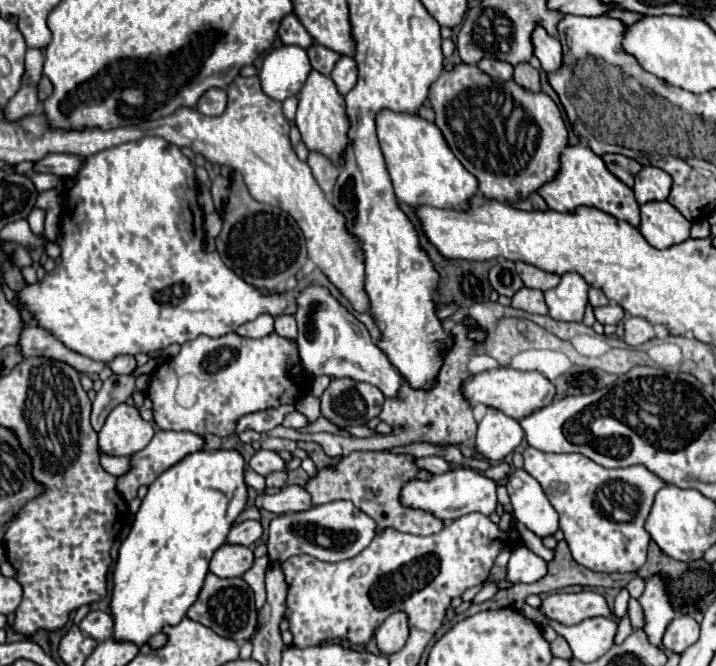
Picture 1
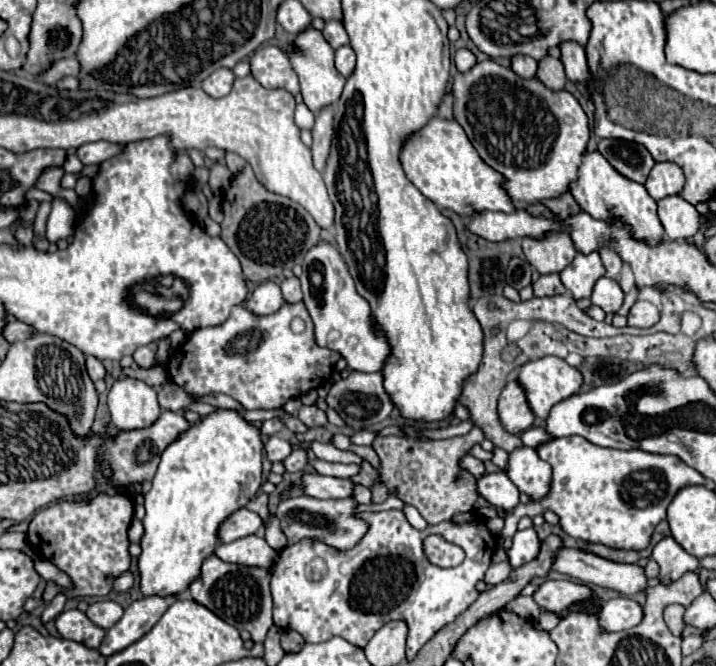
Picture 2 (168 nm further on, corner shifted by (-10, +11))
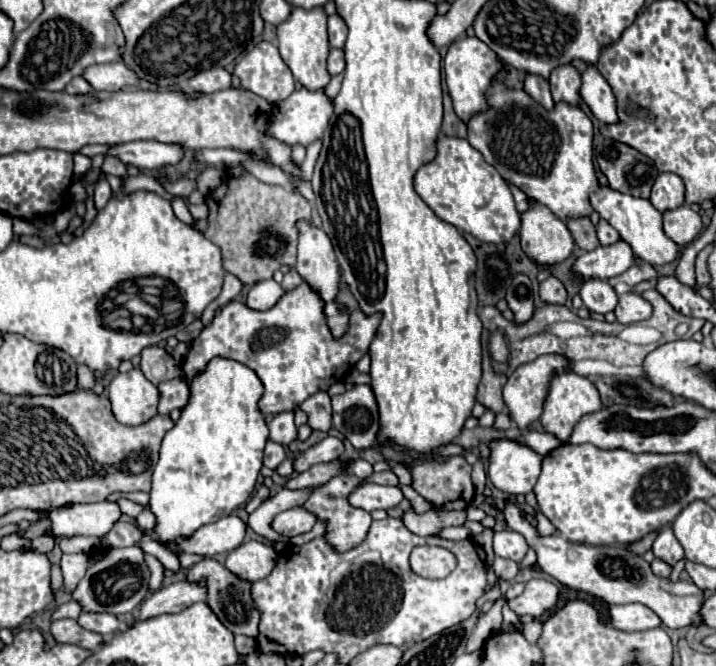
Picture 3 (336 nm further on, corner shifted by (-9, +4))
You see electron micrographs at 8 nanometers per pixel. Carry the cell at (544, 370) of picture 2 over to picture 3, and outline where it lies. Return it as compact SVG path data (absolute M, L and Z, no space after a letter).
M567 370L567 372L559 372L559 374L553 374L551 382L549 382L549 392L547 392L547 398L545 398L545 404L543 404L543 414L541 414L541 424L545 428L545 432L549 434L555 434L557 438L561 438L561 442L565 442L569 436L571 436L571 430L573 430L573 424L587 412L595 412L601 408L601 402L599 402L599 392L597 388L593 386L591 380Z

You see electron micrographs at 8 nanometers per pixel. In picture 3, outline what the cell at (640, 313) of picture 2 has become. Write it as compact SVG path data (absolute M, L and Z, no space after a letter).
M621 294L619 296L619 304L615 308L615 316L621 324L635 324L635 322L643 322L653 314L651 304L639 296L639 294Z

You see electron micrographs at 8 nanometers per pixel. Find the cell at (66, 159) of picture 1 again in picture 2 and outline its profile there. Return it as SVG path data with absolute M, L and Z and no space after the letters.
M96 141L96 143L86 143L78 147L78 159L84 165L98 165L110 157L116 157L124 151L124 145L110 143L110 141Z

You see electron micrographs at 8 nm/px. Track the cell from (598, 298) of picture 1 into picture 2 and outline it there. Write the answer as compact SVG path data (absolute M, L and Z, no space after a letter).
M604 245L604 247L600 247L600 257L602 257L602 263L604 263L604 267L606 267L606 277L610 277L610 279L618 279L618 273L620 273L620 267L622 267L622 259L620 259L620 255L612 249L612 247L608 247L608 245Z

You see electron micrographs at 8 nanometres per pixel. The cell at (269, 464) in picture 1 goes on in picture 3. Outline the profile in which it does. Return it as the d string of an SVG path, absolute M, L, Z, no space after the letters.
M267 442L267 446L265 446L265 456L263 456L263 464L267 466L267 468L271 468L271 470L275 470L283 460L287 458L287 452L285 452L285 448L281 446L281 444L275 444L275 442Z

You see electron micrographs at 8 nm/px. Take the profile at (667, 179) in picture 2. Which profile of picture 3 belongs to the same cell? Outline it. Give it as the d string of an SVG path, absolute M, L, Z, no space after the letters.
M665 172L665 174L657 176L649 200L659 212L681 206L683 198L685 198L685 184L677 174Z

